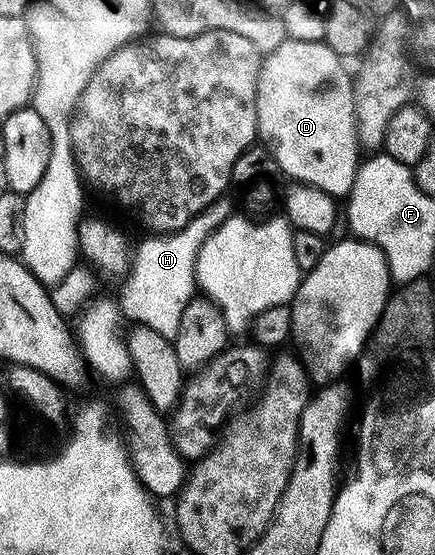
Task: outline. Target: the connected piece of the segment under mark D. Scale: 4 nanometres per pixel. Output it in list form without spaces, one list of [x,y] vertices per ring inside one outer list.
[[[290,38],[284,40],[282,45],[275,51],[268,53],[262,59],[261,73],[259,74],[259,90],[257,91],[257,134],[263,141],[264,147],[275,158],[278,169],[282,173],[285,172],[290,177],[290,181],[298,184],[310,184],[319,190],[323,190],[327,194],[331,194],[334,198],[345,198],[352,188],[352,180],[356,176],[356,170],[359,163],[359,145],[357,140],[357,122],[355,116],[355,98],[353,97],[353,79],[350,69],[345,69],[346,61],[342,56],[337,54],[335,50],[328,47],[325,42],[317,41],[299,41]]]

